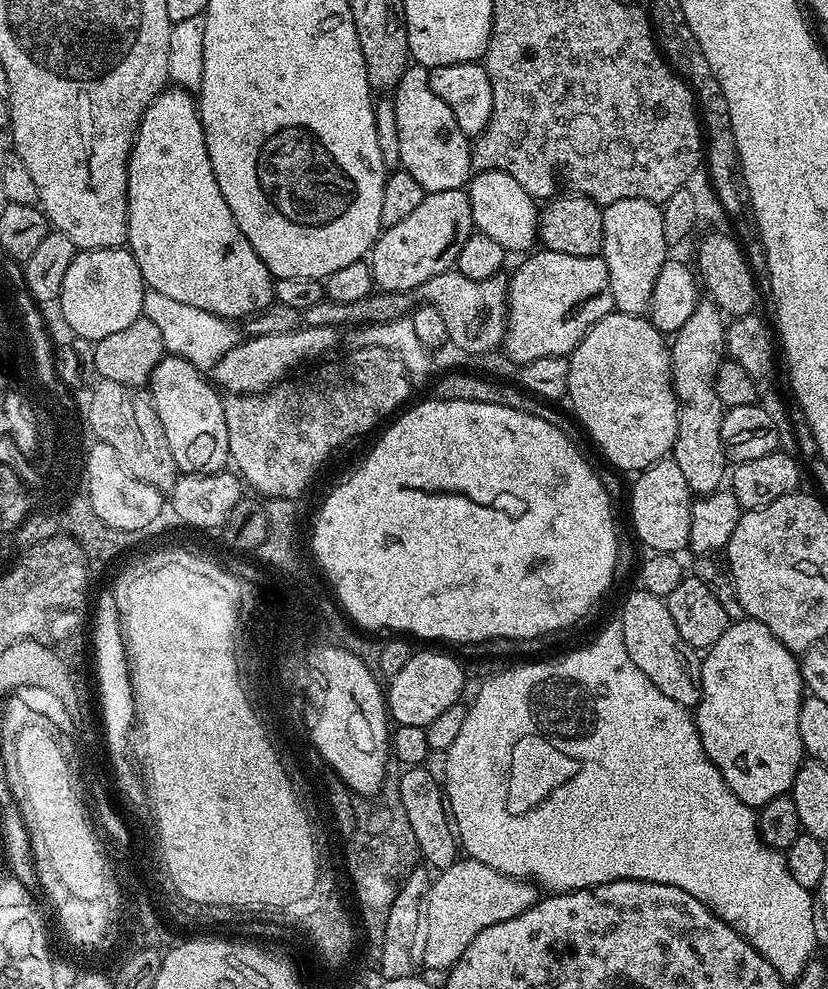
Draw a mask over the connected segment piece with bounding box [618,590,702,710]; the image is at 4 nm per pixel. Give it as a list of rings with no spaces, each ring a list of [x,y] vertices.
[[[643,590],[635,591],[625,598],[618,617],[622,642],[626,642],[626,654],[630,654],[630,662],[634,662],[634,666],[638,666],[638,670],[642,670],[642,674],[646,674],[646,678],[650,678],[650,682],[654,682],[654,686],[666,694],[666,698],[674,698],[674,702],[683,708],[695,709],[702,694],[701,653],[690,647],[682,634],[678,634],[678,626],[674,626],[674,618],[670,618],[665,597]]]

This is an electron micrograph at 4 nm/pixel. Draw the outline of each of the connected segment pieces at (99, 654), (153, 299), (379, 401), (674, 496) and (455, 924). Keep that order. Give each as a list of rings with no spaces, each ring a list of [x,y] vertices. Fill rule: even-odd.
[[[115,591],[100,592],[97,596],[95,593],[90,652],[96,655],[96,684],[100,687],[100,708],[104,711],[102,736],[116,736],[116,740],[124,740],[124,732],[128,732],[136,719],[136,704],[132,701],[132,679],[128,673],[128,655],[124,649]]]
[[[152,289],[145,291],[142,314],[158,327],[167,353],[183,358],[203,372],[211,371],[222,355],[228,354],[240,341],[240,334],[235,330],[237,327],[223,317],[198,310],[194,306],[186,306]]]
[[[378,346],[357,348],[349,353],[349,356],[344,356],[333,364],[324,364],[321,368],[314,369],[301,380],[285,378],[273,388],[255,396],[228,394],[223,397],[230,460],[251,491],[253,488],[254,491],[261,492],[256,494],[264,498],[299,498],[307,490],[308,483],[315,478],[316,471],[327,462],[328,455],[339,444],[344,444],[355,436],[364,436],[371,428],[379,429],[389,417],[399,413],[409,403],[408,395],[414,391],[414,385],[395,354]]]
[[[671,458],[659,460],[633,480],[636,481],[632,484],[632,528],[637,538],[652,552],[683,553],[690,538],[694,493],[686,486],[678,462]]]
[[[471,858],[457,859],[448,868],[439,869],[428,885],[422,913],[422,964],[428,968],[447,970],[486,926],[518,918],[527,908],[533,908],[538,899],[537,885],[519,880],[494,870]]]

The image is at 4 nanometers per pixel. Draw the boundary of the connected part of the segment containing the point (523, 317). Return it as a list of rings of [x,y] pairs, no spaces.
[[[547,250],[539,251],[525,255],[521,259],[525,260],[508,276],[508,324],[504,328],[502,352],[505,352],[516,366],[534,362],[534,358],[568,356],[588,333],[589,328],[593,328],[603,316],[614,310],[610,278],[603,255],[575,256]]]

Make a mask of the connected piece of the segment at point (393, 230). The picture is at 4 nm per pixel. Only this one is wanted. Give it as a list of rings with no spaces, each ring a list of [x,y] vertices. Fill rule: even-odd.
[[[464,188],[425,194],[422,203],[404,221],[398,222],[398,226],[384,228],[372,245],[373,285],[381,292],[408,294],[411,288],[412,291],[419,290],[422,282],[455,265],[458,250],[462,250],[473,231],[472,203]]]

